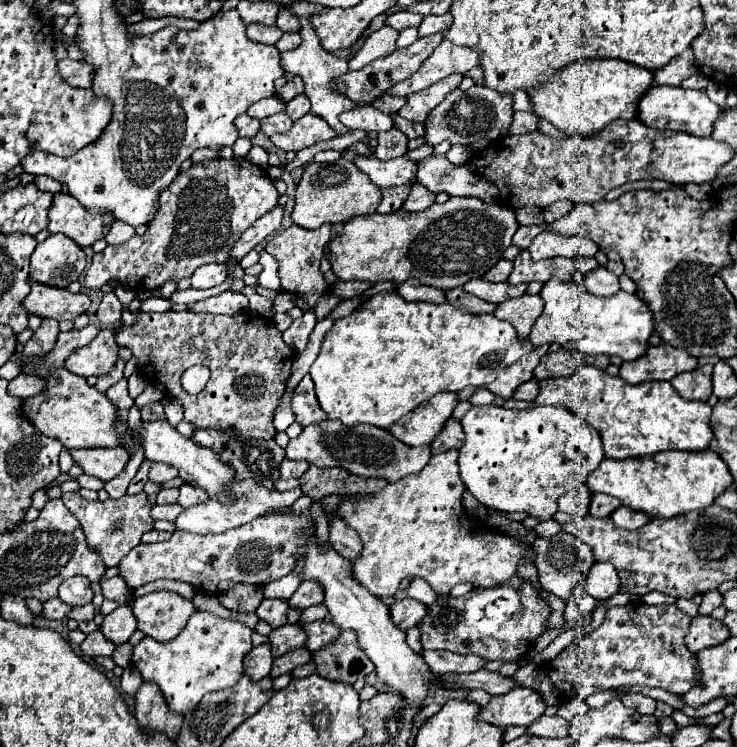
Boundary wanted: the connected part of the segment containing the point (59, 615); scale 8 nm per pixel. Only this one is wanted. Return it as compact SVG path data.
M53 598L53 600L43 602L41 616L49 618L49 620L63 620L69 610L71 610L71 606L63 606L63 602L59 602L59 598Z

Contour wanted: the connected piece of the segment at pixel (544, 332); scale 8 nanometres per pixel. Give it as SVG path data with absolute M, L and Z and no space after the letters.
M551 278L541 290L541 298L545 300L545 310L529 334L535 346L557 342L567 350L581 350L591 356L619 356L623 360L635 360L645 354L647 340L653 334L653 322L651 310L635 294L619 290L613 296L595 296L583 284Z

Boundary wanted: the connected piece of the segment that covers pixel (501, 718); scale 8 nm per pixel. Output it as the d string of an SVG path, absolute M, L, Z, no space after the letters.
M517 686L505 696L493 696L487 706L479 712L479 720L507 728L507 726L529 726L545 712L543 698L531 690Z

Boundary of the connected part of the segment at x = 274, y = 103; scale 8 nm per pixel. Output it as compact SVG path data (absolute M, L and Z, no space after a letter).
M271 96L271 98L265 98L265 100L261 100L261 102L257 102L255 106L251 106L249 110L247 110L247 114L251 116L251 118L267 118L267 116L271 116L271 114L277 114L277 112L283 112L285 110L285 104L283 102L279 102L275 96Z

